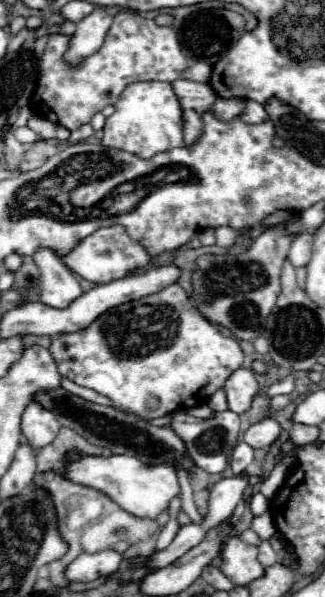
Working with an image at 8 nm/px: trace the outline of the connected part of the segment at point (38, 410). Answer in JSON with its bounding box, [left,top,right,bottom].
[22,401,60,449]

